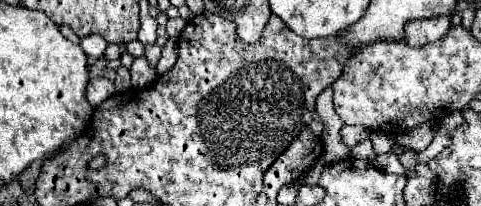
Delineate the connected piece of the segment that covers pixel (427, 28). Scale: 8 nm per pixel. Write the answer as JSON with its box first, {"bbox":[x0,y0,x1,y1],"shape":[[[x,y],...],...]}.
{"bbox":[406,16,450,46],"shape":[[[438,16],[432,20],[418,20],[406,26],[406,44],[426,46],[442,40],[450,30],[450,16]]]}

